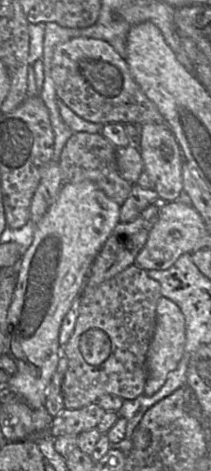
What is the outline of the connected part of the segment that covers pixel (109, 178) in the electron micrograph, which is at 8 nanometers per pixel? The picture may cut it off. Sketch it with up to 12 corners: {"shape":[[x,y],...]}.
{"shape":[[73,133],[59,160],[64,183],[88,180],[122,206],[116,148],[100,133]]}

